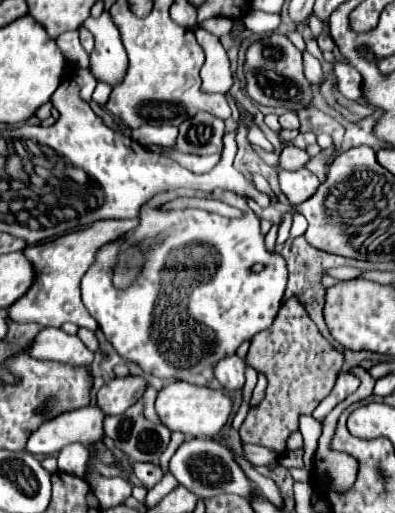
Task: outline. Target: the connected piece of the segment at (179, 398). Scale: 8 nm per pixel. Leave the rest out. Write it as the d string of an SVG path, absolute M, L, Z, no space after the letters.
M172 382L164 386L156 396L156 414L170 432L182 432L186 436L218 436L220 428L230 416L232 400L222 390L202 388L188 382Z

